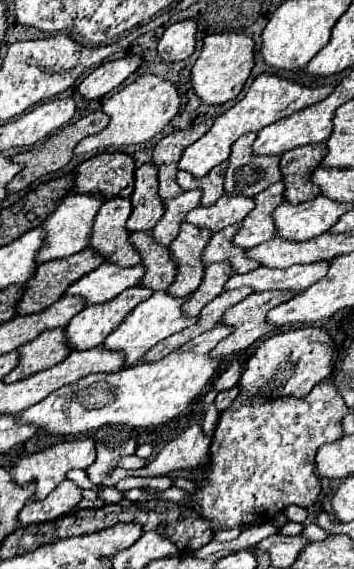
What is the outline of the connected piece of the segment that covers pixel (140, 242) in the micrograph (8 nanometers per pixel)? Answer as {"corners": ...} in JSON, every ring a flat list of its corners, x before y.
{"corners":[[145,231,131,233,131,243,141,253,143,265,147,265,147,273,141,285,153,291,167,289,177,275,177,265,175,265,175,259,171,257,169,247,163,247,151,237,151,233,145,233]]}

